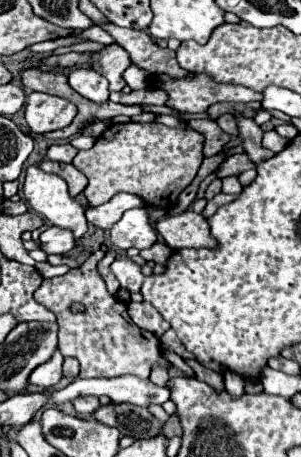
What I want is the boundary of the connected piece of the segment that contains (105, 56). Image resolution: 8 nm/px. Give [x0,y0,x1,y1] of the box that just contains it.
[40,44,130,90]

